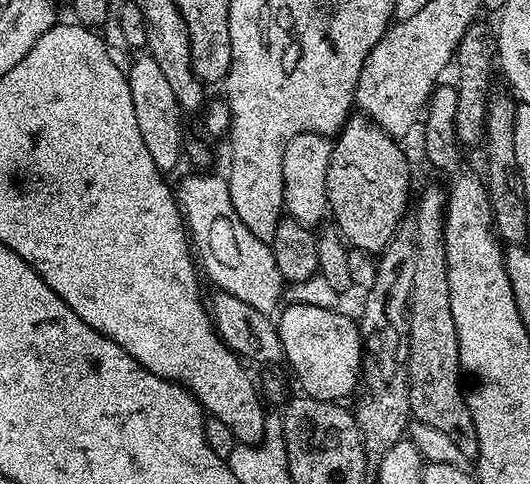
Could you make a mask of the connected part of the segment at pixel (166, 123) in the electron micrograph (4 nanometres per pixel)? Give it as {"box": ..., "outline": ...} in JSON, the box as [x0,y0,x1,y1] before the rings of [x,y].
{"box":[126,53,182,173],"outline":[[[142,53],[131,67],[127,68],[126,76],[130,83],[131,99],[134,102],[134,115],[137,116],[138,131],[141,132],[142,141],[150,152],[150,157],[163,173],[170,173],[182,159],[182,137],[180,133],[180,108],[177,97],[171,86],[162,74],[162,69],[155,63],[151,54]]]}

